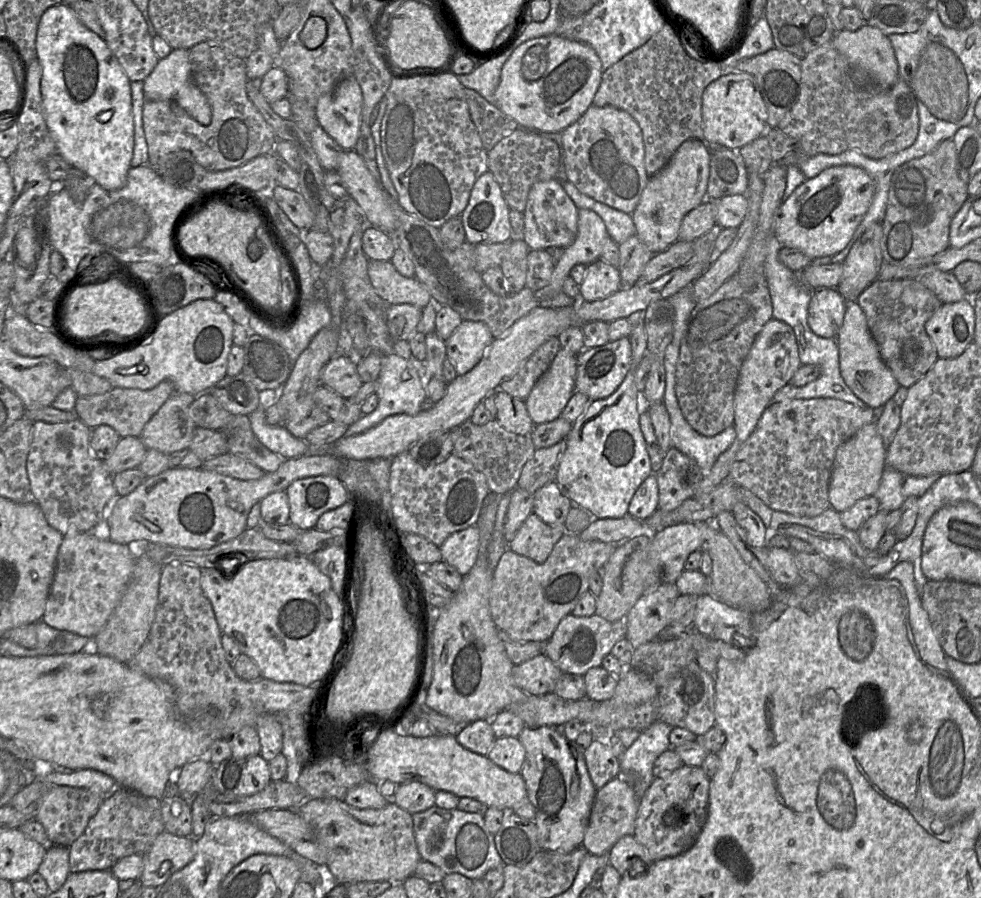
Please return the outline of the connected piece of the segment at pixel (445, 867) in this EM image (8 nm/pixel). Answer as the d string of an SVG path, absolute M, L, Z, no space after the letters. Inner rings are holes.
M432 806L412 814L412 820L422 860L440 867L446 874L458 873L474 881L483 879L489 870L506 865L496 849L494 835L485 826L482 813Z

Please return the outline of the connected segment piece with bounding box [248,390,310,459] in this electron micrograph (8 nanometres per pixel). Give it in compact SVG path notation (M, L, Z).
M266 390L259 394L260 406L248 415L252 431L257 439L283 459L310 454L310 447L304 439L294 437L284 426L272 426L266 423L265 408L267 403L276 400L276 393Z

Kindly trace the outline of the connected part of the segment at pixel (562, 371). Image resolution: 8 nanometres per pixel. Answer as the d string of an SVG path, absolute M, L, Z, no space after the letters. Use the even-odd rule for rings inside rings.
M561 348L524 401L535 425L560 417L575 392L576 356Z

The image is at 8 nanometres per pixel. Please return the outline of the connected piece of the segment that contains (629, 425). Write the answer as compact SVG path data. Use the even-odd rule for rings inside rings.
M643 313L632 319L629 335L631 343L631 366L619 387L607 398L593 400L588 404L583 415L572 425L566 437L566 450L559 463L555 482L570 498L572 505L589 512L594 519L622 518L628 515L629 503L640 484L652 474L646 443L639 426L639 416L643 402L634 382L635 372L642 358L647 353L647 337L644 330Z

